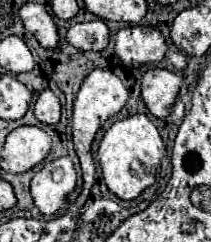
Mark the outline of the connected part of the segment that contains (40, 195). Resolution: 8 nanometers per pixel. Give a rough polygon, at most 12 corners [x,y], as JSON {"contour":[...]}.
{"contour":[[68,157],[46,163],[30,183],[34,205],[54,215],[74,191]]}

